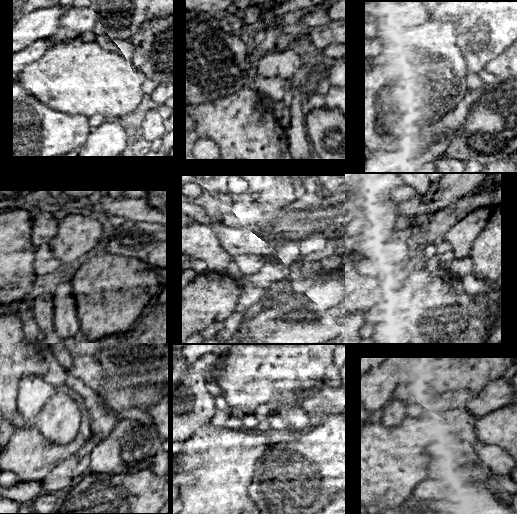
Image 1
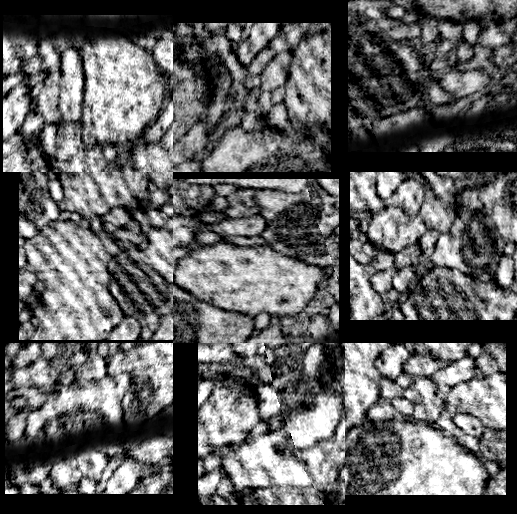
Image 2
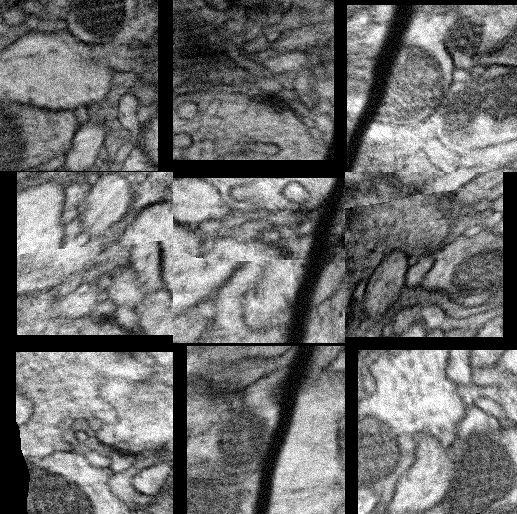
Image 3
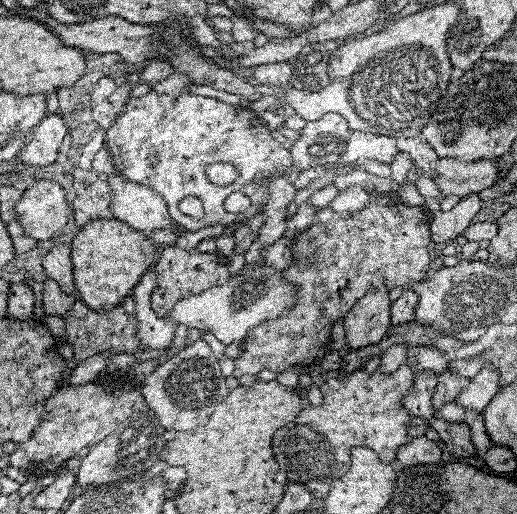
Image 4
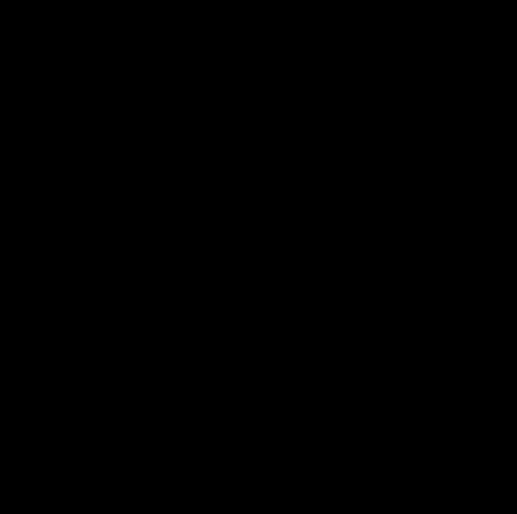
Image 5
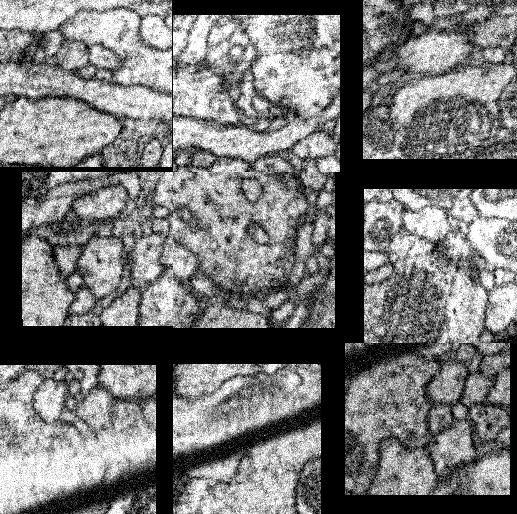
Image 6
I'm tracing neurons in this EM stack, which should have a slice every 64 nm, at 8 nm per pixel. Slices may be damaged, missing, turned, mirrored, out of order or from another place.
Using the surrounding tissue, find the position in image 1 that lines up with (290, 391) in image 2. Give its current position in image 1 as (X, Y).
(290, 312)

